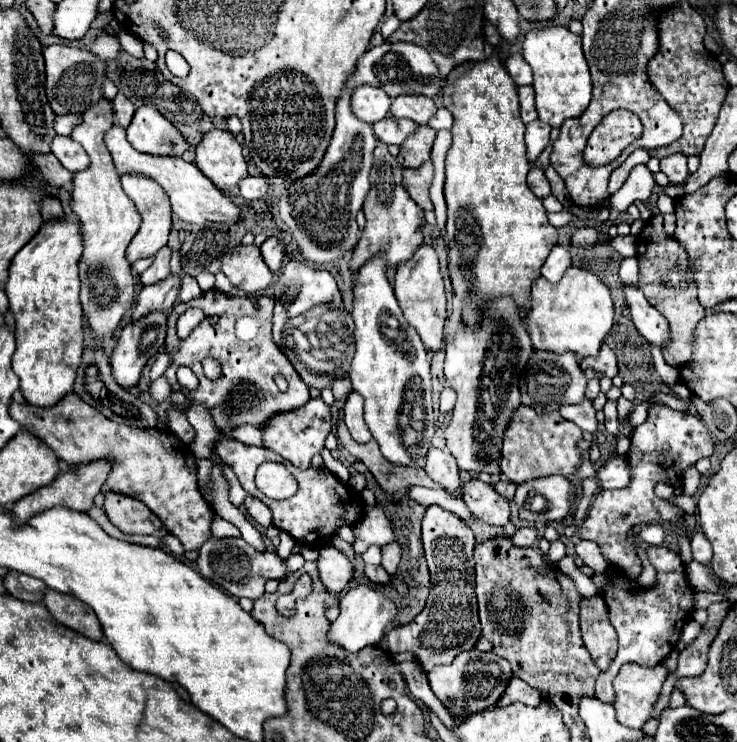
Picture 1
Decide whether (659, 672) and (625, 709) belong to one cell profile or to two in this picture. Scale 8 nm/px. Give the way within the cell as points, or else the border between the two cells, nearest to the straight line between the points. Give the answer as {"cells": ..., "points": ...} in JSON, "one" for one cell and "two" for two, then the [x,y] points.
{"cells":"one","points":[[633,706]]}

